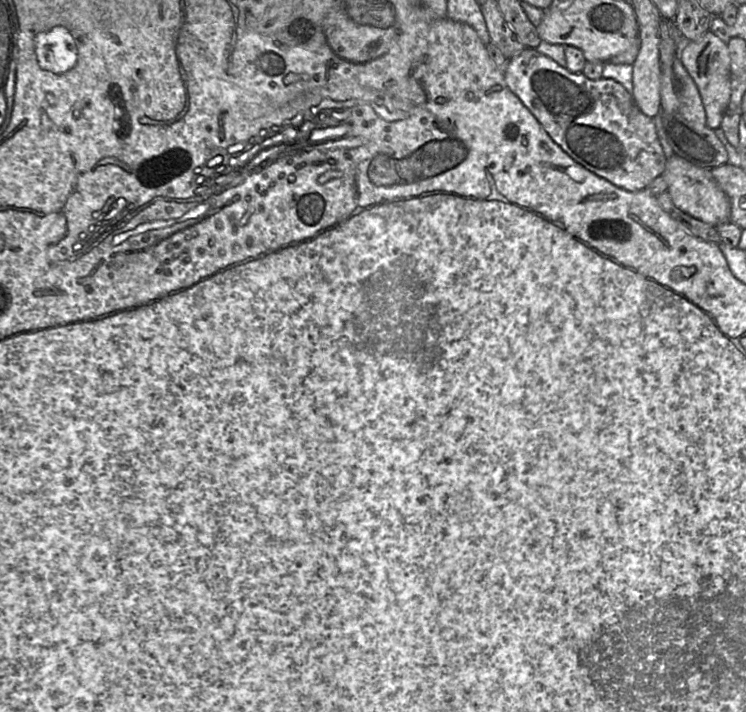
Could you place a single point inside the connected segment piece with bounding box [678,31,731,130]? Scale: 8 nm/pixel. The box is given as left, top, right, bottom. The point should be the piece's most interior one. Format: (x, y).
(707, 60)

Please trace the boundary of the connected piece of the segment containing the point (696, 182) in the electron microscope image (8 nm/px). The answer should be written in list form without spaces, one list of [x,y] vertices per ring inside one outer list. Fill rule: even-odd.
[[[673,155],[666,159],[662,177],[667,183],[667,192],[673,203],[681,211],[715,227],[730,223],[730,200],[713,178],[710,169],[699,168],[679,156]]]

